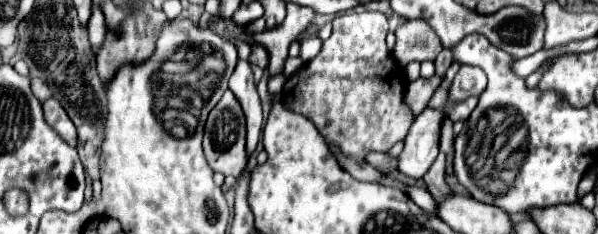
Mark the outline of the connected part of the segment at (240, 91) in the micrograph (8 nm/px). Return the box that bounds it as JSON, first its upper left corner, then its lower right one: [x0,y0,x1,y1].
[230,61,262,157]

